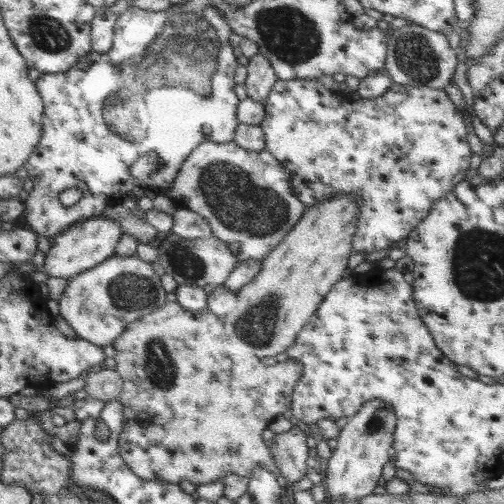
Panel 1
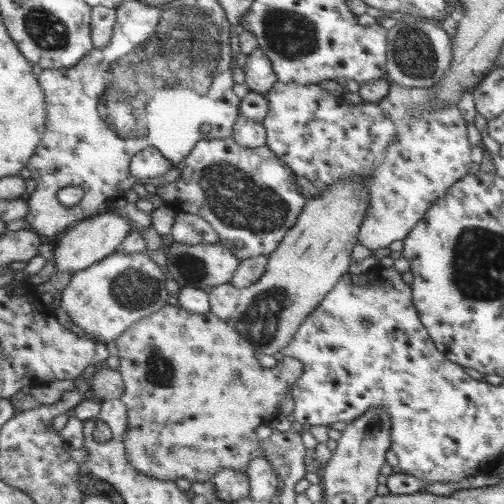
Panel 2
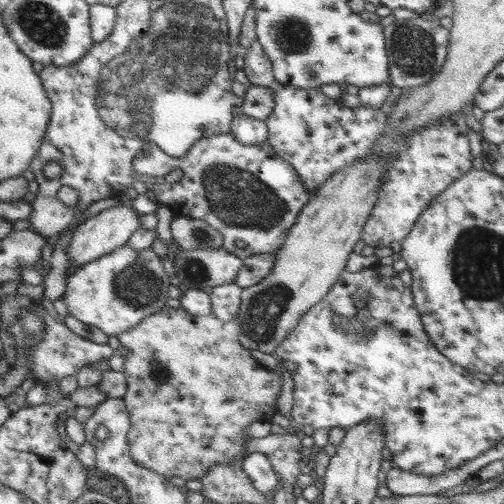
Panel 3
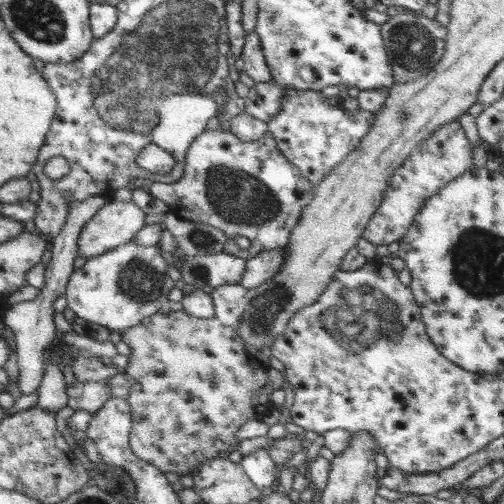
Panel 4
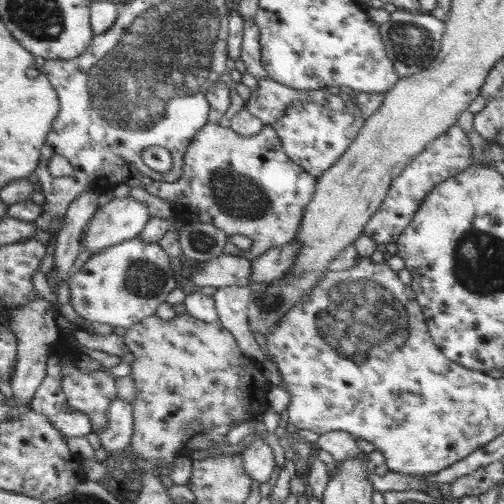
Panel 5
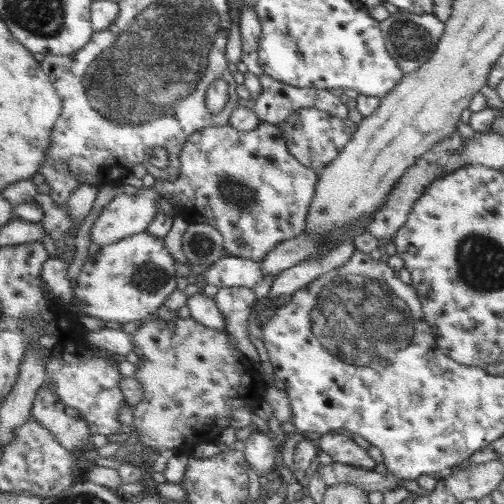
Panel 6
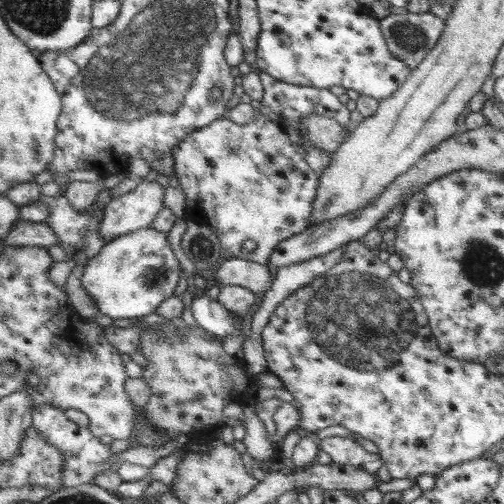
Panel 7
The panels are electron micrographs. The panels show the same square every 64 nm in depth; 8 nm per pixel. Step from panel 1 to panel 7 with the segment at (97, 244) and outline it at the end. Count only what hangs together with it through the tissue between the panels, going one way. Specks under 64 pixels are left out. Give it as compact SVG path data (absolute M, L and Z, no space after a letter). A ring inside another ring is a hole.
M143 178L137 190L107 204L107 218L103 218L101 232L109 244L117 238L123 238L125 234L151 228L155 224L159 214L165 210L163 198L167 186L161 182L161 178L153 182L145 182Z

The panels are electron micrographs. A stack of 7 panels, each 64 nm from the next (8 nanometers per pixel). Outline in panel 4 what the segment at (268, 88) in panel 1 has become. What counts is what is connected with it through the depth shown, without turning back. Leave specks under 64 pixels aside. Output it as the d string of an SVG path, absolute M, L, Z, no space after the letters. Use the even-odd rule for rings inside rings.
M251 32L247 36L247 46L245 52L241 54L243 62L245 62L245 72L257 82L275 82L275 76L271 74L271 66L267 62L265 50L263 50L263 42L261 36L257 32Z

